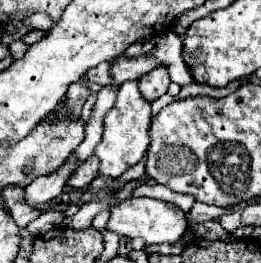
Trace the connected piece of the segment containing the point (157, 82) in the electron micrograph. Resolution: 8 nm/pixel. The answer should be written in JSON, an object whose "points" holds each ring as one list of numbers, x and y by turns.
{"points":[[156,67,154,71,142,75,142,79,138,81,138,89,148,103,162,97,166,93,168,85,170,85,170,79,166,75,166,67]]}

